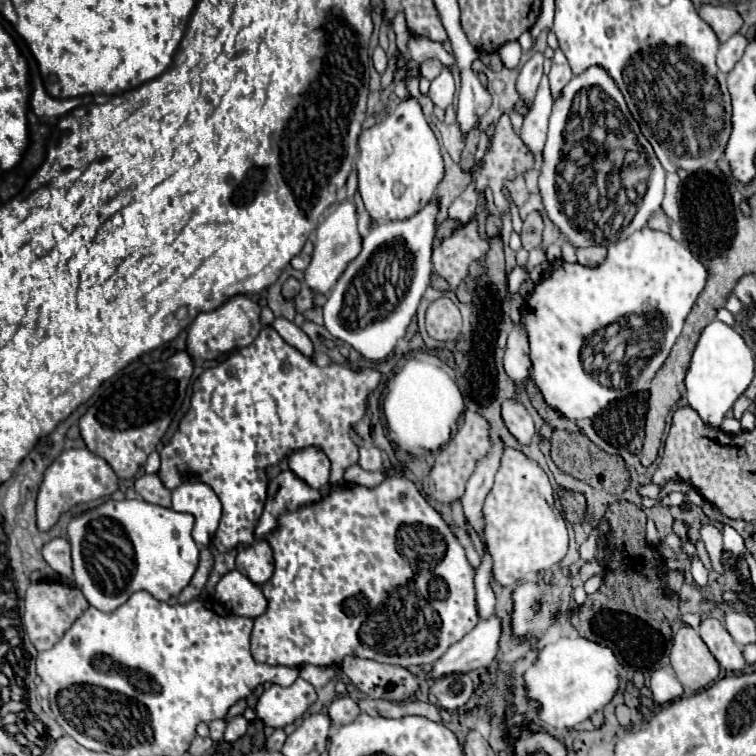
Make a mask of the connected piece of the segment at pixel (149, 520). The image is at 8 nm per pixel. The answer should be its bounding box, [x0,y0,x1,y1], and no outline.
[68,498,198,612]

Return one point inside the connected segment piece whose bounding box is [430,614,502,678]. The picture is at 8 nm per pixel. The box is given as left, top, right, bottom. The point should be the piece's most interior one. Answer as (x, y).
(476, 650)

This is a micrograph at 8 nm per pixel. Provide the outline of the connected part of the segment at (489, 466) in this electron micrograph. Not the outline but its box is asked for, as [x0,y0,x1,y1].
[462,442,504,546]

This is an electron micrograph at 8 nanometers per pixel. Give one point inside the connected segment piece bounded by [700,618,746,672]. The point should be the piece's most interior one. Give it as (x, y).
(729, 655)

